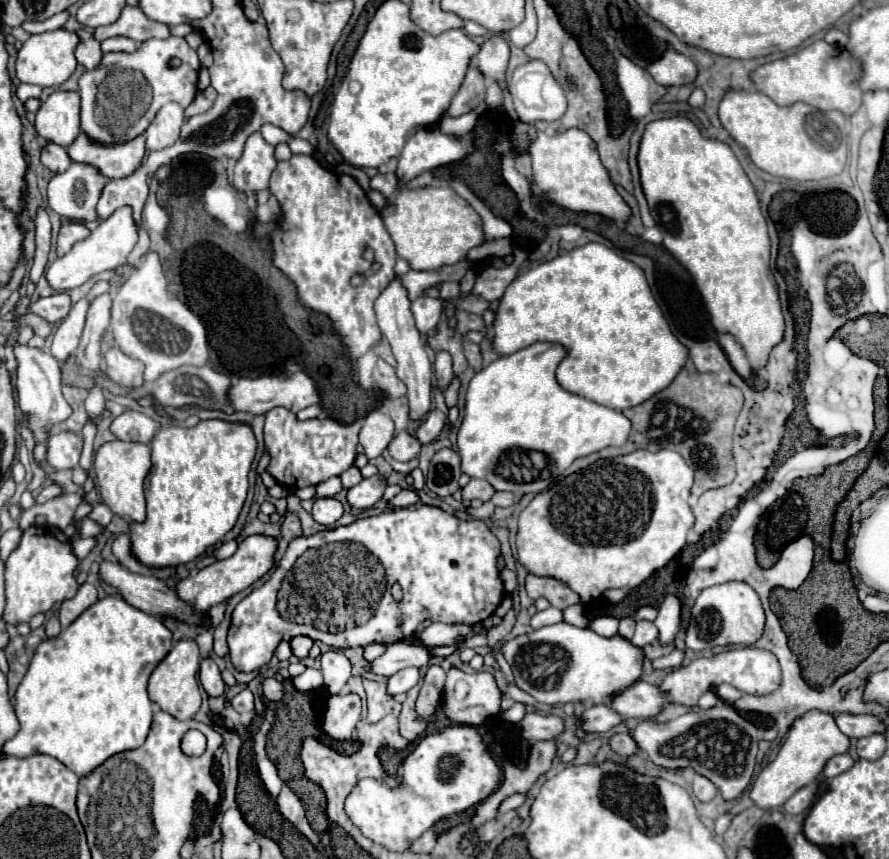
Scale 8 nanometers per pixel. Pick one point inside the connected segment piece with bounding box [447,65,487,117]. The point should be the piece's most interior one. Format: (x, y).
(472, 92)

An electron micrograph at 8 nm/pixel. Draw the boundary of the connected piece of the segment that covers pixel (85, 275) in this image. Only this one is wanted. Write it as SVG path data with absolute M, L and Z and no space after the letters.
M121 207L117 209L109 219L101 221L99 227L95 231L91 231L91 235L79 243L73 245L73 249L59 257L47 271L45 271L45 277L47 277L47 283L57 291L57 293L63 293L63 291L69 291L69 289L75 289L75 287L81 287L83 283L87 283L93 275L99 275L103 271L113 271L117 267L121 267L125 261L127 261L127 255L131 253L131 249L135 247L137 243L137 227L133 223L133 217L131 217L131 207Z

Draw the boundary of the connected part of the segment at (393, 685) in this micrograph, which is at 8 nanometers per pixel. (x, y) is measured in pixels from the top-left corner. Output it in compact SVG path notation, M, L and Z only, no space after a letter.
M407 667L397 671L395 675L391 675L387 679L387 695L399 695L399 693L407 693L413 685L417 685L419 681L419 671L417 667Z

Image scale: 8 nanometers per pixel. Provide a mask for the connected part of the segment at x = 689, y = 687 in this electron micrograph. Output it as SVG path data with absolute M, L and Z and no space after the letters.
M735 647L735 649L723 651L719 655L713 655L713 657L699 657L695 661L691 661L689 665L681 665L681 667L673 669L663 679L659 689L669 695L671 703L695 707L699 697L705 691L709 691L721 683L729 683L735 689L739 689L741 693L769 695L781 685L781 667L779 667L777 657L771 651L765 651L759 647Z

